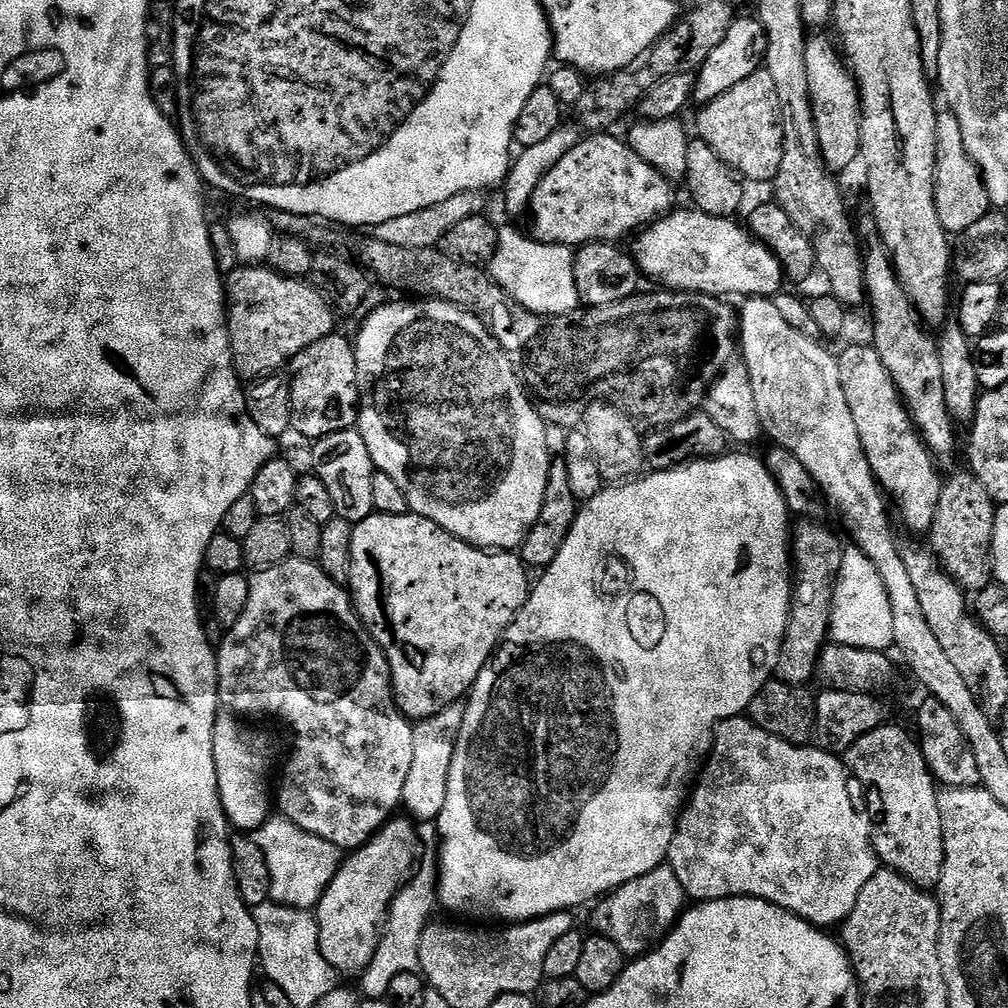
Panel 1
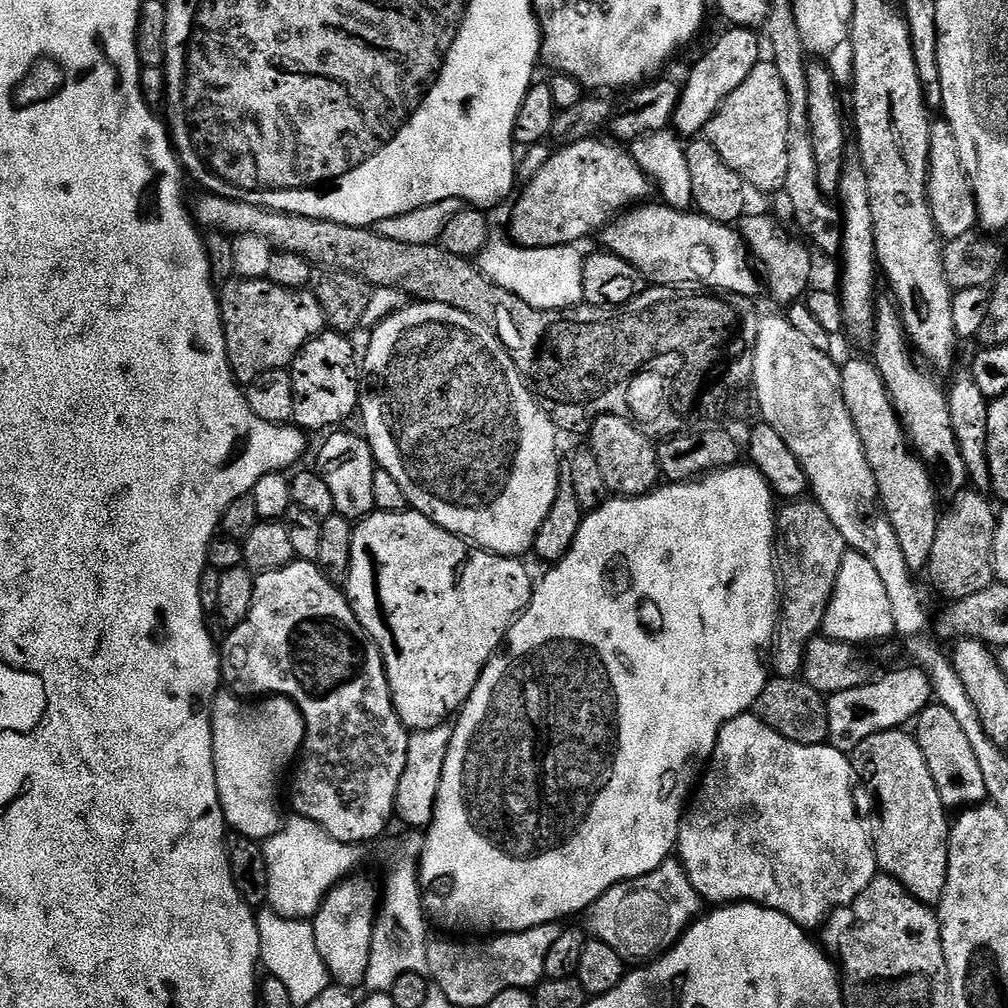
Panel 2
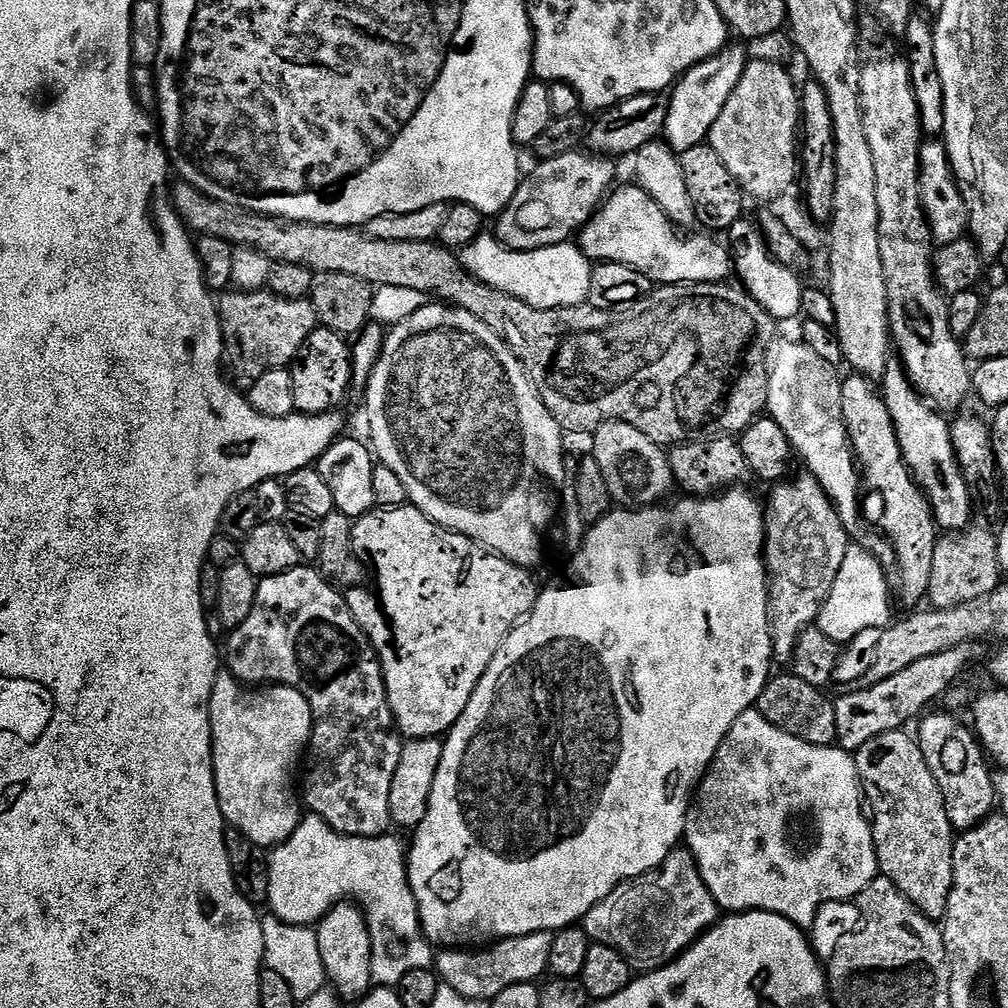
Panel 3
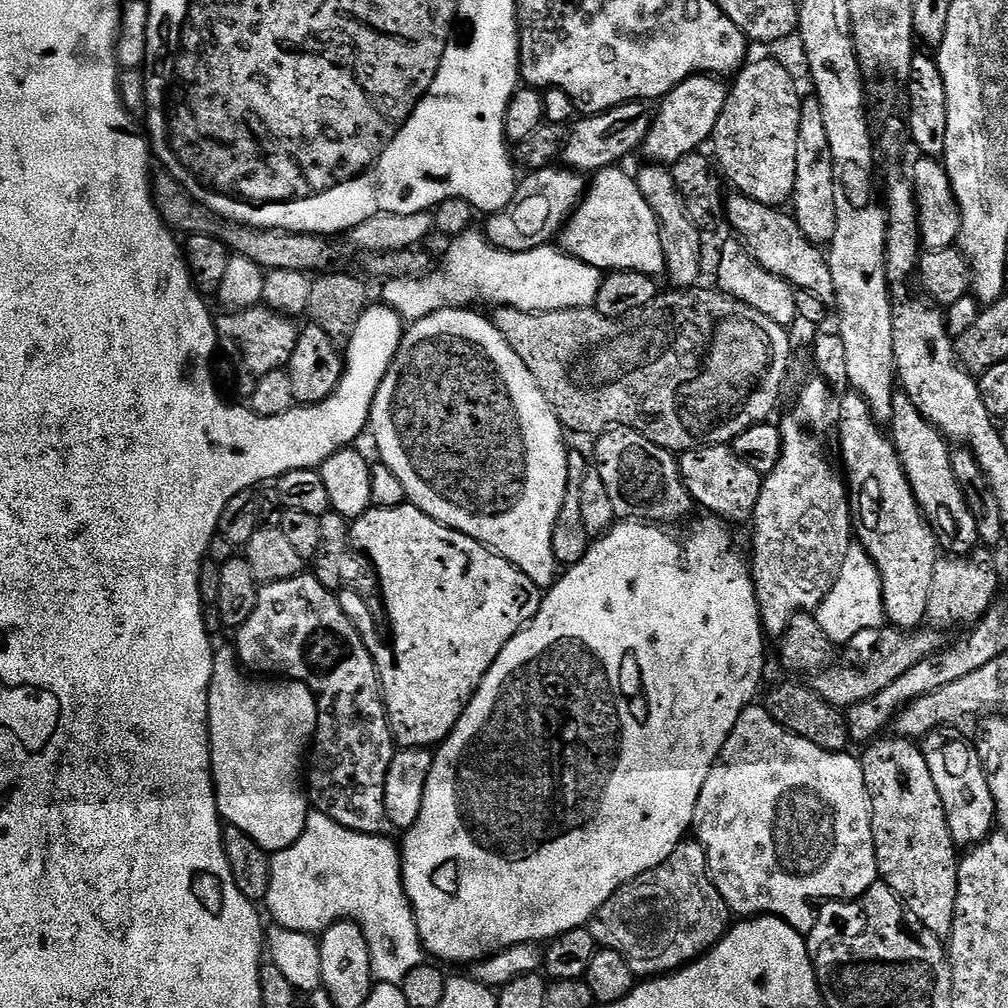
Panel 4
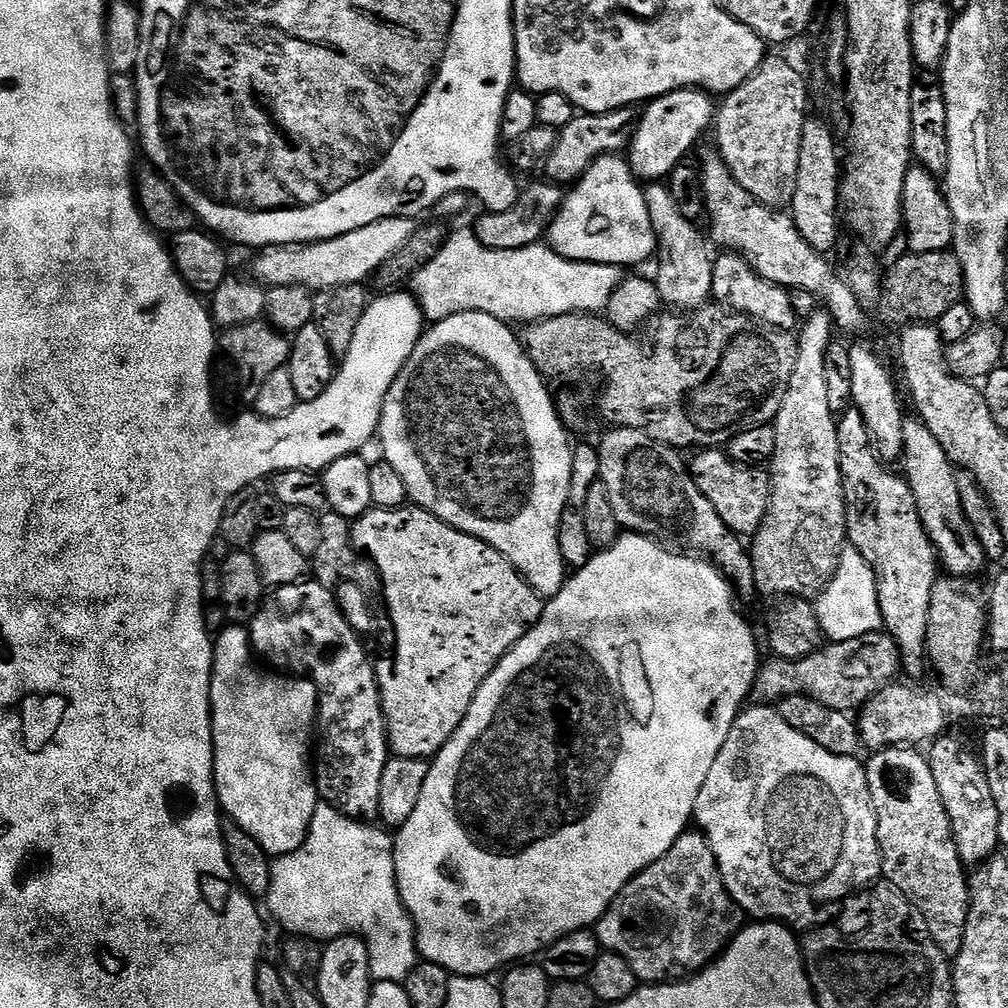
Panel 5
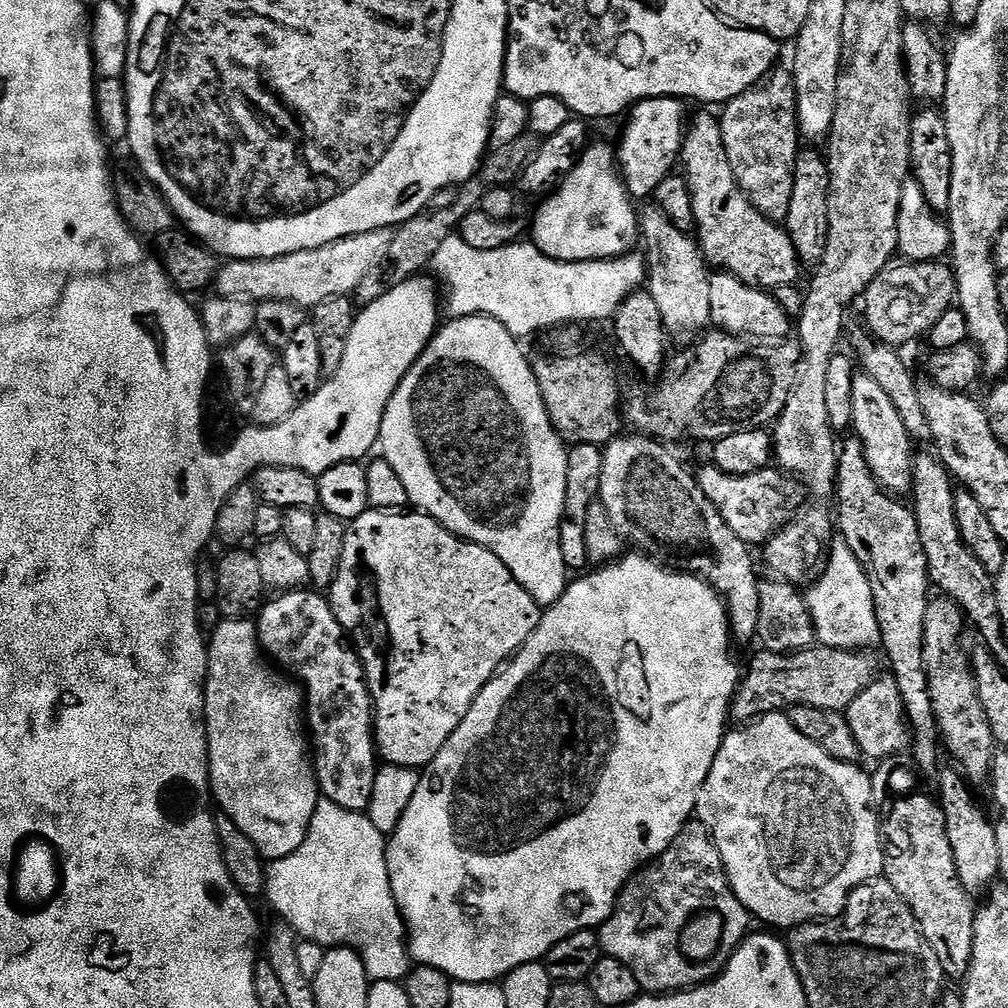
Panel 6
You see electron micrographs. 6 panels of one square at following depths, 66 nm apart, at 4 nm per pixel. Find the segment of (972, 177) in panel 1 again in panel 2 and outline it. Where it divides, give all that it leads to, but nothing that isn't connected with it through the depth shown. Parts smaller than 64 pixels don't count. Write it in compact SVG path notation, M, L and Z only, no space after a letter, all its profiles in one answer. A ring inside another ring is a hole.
M943 118L933 123L930 134L928 201L934 224L945 241L959 238L961 234L971 232L977 227L980 215L976 209L976 195L962 166L962 154L958 154L958 142L954 138L954 130Z

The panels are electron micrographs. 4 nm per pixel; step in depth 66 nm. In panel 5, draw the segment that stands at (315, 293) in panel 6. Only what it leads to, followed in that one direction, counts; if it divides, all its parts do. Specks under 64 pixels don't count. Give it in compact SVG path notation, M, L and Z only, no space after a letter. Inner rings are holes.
M395 216L394 218L382 218L378 222L370 222L370 226L362 226L358 230L350 230L345 236L335 236L329 240L317 240L315 244L285 244L275 248L265 248L252 260L251 279L265 289L270 288L307 288L315 294L322 290L330 290L338 286L350 286L351 284L364 284L386 261L410 238L418 227L417 221L410 216Z

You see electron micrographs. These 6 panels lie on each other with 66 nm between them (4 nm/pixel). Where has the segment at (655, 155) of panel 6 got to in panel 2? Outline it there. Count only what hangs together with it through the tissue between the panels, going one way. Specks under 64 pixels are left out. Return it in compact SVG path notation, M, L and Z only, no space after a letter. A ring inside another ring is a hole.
M735 26L727 29L716 40L716 48L712 48L692 68L688 81L683 81L680 89L680 101L676 107L676 113L672 115L672 124L675 131L684 138L696 138L707 129L710 118L720 109L720 104L726 102L726 98L746 78L750 78L750 70L761 63L760 40L757 33L750 28L737 28Z

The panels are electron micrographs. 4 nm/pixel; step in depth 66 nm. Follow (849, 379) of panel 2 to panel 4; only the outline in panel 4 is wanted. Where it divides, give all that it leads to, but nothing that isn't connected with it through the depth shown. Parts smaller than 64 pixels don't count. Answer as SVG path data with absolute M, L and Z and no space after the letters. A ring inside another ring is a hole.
M854 390L843 393L839 400L836 432L840 435L848 503L852 506L852 531L876 564L887 623L901 630L919 629L928 614L930 578L938 559L936 539L920 512L891 435L872 417L868 403Z

